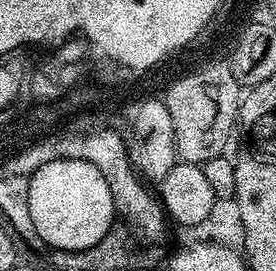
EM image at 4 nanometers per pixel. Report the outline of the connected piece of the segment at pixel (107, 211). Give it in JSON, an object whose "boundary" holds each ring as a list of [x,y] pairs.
{"boundary":[[[48,159],[38,164],[29,176],[28,213],[36,233],[40,235],[47,248],[54,251],[87,251],[92,249],[110,232],[116,223],[116,212],[112,201],[112,189],[104,181],[104,173],[83,159]]]}

